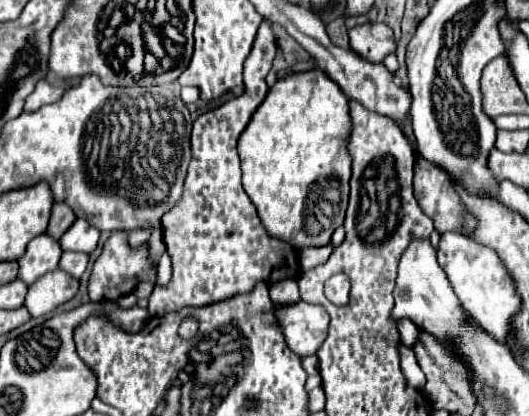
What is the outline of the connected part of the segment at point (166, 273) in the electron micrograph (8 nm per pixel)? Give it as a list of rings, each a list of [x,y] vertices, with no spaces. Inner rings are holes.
[[[165,251],[157,267],[157,281],[156,284],[166,286],[172,277],[172,268],[169,255]]]

